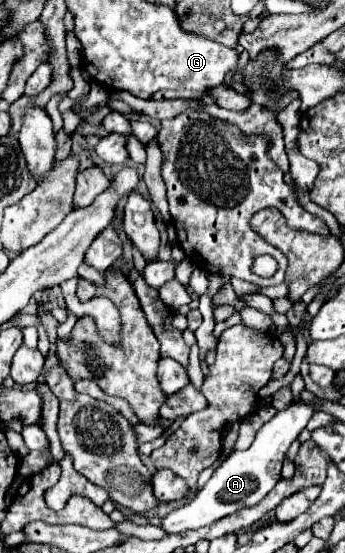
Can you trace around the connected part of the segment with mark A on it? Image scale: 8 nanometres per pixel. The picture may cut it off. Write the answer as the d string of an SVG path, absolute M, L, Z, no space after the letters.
M293 401L289 407L277 411L277 415L267 421L253 445L245 451L233 451L211 475L211 479L203 485L201 491L197 491L197 495L185 503L183 507L167 513L161 521L161 529L165 533L183 533L189 529L199 529L205 525L211 525L213 521L235 513L235 509L241 507L251 507L255 503L259 503L273 487L275 483L281 479L281 465L283 465L283 455L289 449L289 445L297 439L297 435L305 429L305 425L309 423L309 419L317 413L317 403L315 401Z

